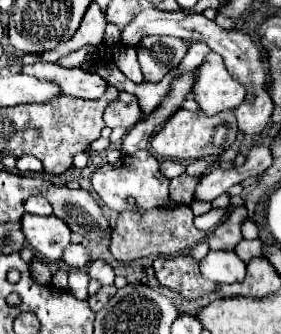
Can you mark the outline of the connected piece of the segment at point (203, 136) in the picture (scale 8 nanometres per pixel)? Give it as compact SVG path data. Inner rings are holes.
M177 109L169 121L153 135L151 147L163 159L177 159L177 161L195 161L209 155L219 157L225 149L229 149L237 137L237 121L233 111L223 111L215 117L207 117L203 113L193 113L185 109Z

